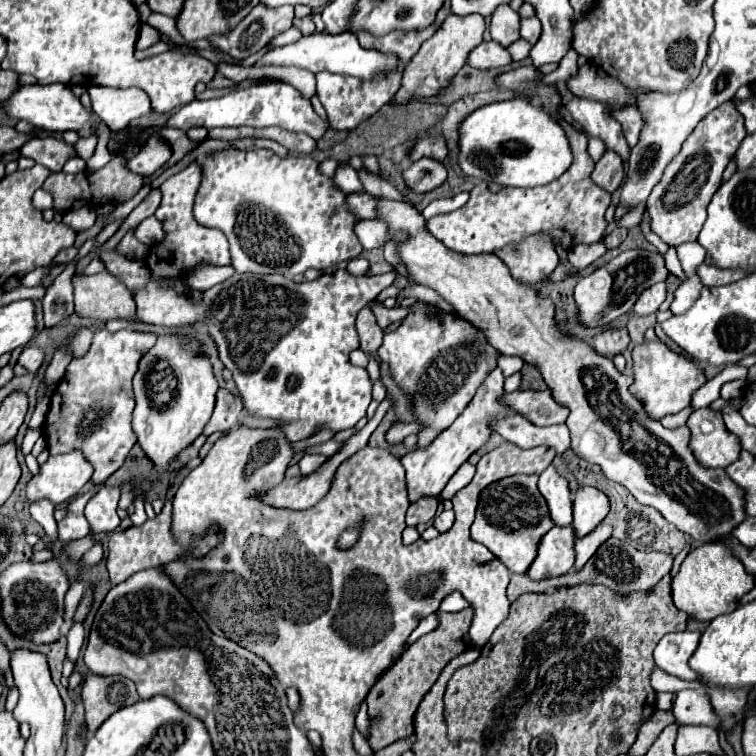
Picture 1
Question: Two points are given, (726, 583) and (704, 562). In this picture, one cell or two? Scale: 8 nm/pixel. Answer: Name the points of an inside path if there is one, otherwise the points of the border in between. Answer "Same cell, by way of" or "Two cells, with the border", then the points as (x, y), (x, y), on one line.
Same cell, by way of (704, 573)

